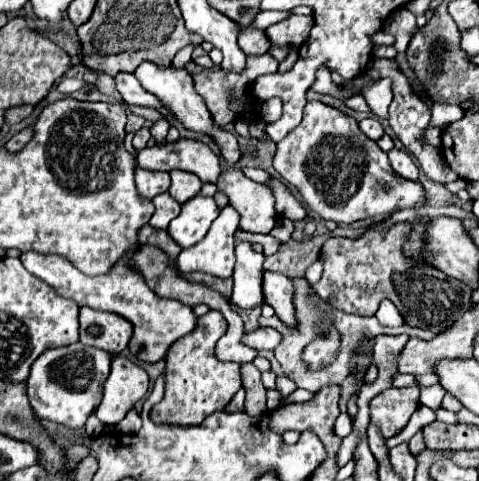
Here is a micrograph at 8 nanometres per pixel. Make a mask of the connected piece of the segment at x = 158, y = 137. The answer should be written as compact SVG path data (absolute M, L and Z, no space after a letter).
M157 121L157 123L153 123L153 127L151 127L151 135L153 135L153 139L157 141L157 145L165 145L165 143L167 143L165 137L167 137L169 127L171 127L169 121Z

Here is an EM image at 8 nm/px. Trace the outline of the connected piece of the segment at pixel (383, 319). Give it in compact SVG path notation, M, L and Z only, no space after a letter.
M383 299L383 301L381 301L379 311L377 311L375 317L377 317L379 323L385 325L385 327L399 327L399 325L403 325L403 319L401 319L397 307L395 307L389 299Z

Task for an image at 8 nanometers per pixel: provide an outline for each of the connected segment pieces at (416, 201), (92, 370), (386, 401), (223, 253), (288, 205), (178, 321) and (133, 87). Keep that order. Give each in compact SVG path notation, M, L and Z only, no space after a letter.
M309 101L303 109L303 121L277 143L273 167L301 193L303 201L319 217L339 225L367 217L387 217L399 209L421 209L427 205L427 191L419 181L397 175L387 153L361 133L353 117L321 101Z
M83 343L45 351L45 355L33 363L27 379L27 395L33 411L43 419L67 425L71 429L85 427L87 417L95 413L101 401L103 383L111 369L111 359L113 357L107 351L85 347Z
M391 387L381 391L369 403L371 423L379 427L385 437L393 437L403 429L409 417L419 407L419 387Z
M227 205L213 221L209 233L197 245L183 249L177 257L177 267L183 273L203 271L221 279L233 275L235 265L235 229L239 227L237 211Z
M269 179L265 185L269 185L269 189L273 191L273 195L275 195L275 209L277 209L277 213L281 215L281 217L287 217L287 219L291 219L291 221L295 221L295 219L305 219L305 209L303 209L303 205L291 195L291 191L289 191L289 187L283 183L283 181L277 181L277 179Z
M137 247L125 251L125 255L113 265L113 269L109 273L97 275L97 277L87 277L77 267L73 267L73 263L69 259L65 259L61 255L43 255L43 253L33 251L33 253L23 253L21 261L29 273L33 273L41 281L45 281L61 297L69 297L77 305L87 305L87 307L99 309L99 311L111 311L111 313L117 313L117 315L129 319L135 327L133 337L129 341L129 351L141 361L155 363L165 357L165 353L173 341L177 341L179 337L193 331L197 317L181 301L163 299L149 289L141 271L137 271L131 265L131 259L135 257L137 251L139 251Z
M123 71L117 73L117 75L115 75L115 85L117 85L117 91L121 93L121 97L123 97L123 101L125 101L127 105L155 107L155 109L161 111L165 117L169 117L169 111L163 111L163 109L161 109L159 99L157 99L155 95L147 93L131 73L123 73Z

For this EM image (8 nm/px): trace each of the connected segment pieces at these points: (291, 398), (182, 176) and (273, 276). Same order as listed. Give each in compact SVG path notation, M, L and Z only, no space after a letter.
M297 388L292 394L286 396L283 401L283 405L289 403L303 403L308 401L313 396L313 393L306 389Z
M171 171L171 187L169 187L169 195L177 201L177 203L185 203L191 197L195 197L201 189L201 179L193 173L187 171Z
M263 273L263 295L275 313L289 325L295 325L293 317L293 283L283 273Z

